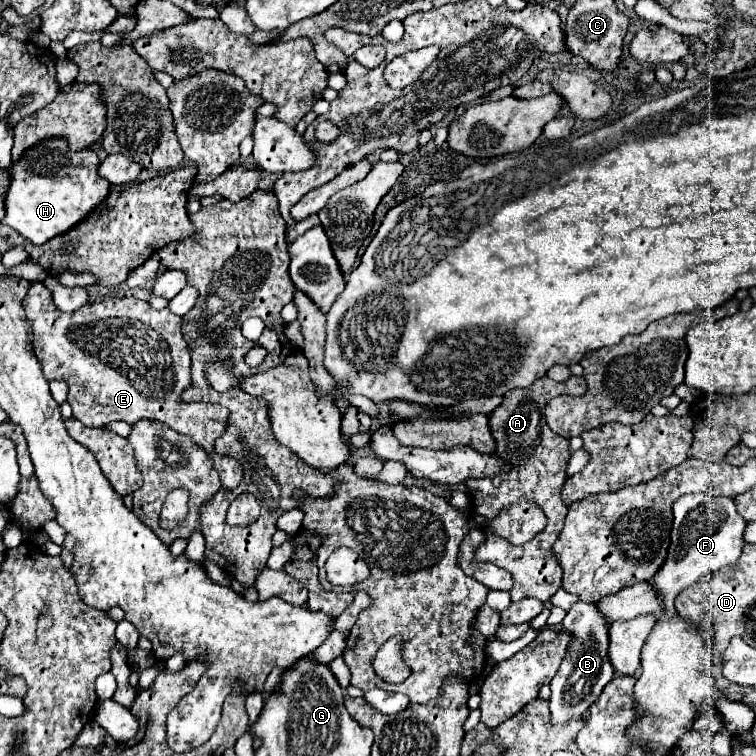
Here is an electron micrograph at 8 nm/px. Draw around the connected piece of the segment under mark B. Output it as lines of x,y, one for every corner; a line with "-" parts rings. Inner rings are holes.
575,603
565,619
563,629
571,635
571,643
567,647
567,655
551,681
551,717
555,725
565,725
565,721
583,717
583,713
593,705
593,701
601,695
603,687
613,679
615,671
609,661
609,625
605,617
599,613
597,605
591,603

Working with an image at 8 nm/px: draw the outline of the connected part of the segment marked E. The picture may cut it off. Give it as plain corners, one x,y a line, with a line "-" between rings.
33,283
27,297
25,297
25,313
29,321
33,323
33,335
35,335
35,351
37,359
41,361
45,377
51,379
63,379
69,383
69,397
67,401
73,407
73,417
79,419
87,427
105,427
111,421
125,421
129,425
149,419
165,423
167,427
191,437
201,445
209,457
213,457
213,463
217,465
217,471
221,473
223,489
235,489
243,479
243,467
237,459
227,455
215,453
215,439
221,437
227,429
229,421
229,409
223,405
201,405
201,403
189,403
181,405
179,395
183,389
189,387
189,347
181,333
183,319
173,315
167,307
157,311
143,299
133,299
133,295
127,297
105,297
103,301
87,303
81,309
67,313
59,311
51,297
49,289
41,283

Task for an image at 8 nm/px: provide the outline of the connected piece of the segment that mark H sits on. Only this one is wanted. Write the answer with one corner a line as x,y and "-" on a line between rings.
47,139
11,165
13,181
5,197
5,219
3,223
19,231
25,239
35,245
73,229
85,221
93,209
97,209
109,195
111,183
97,173
99,157
91,151
71,151
65,141

